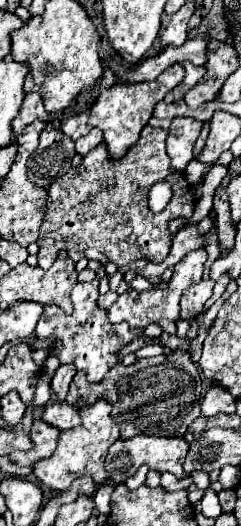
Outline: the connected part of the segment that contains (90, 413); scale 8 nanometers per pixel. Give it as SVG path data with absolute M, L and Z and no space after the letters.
M100 398L92 406L80 408L80 416L82 416L80 426L76 426L72 430L64 430L60 434L56 452L50 458L34 464L34 476L38 478L38 482L52 488L54 492L66 490L72 484L72 480L82 474L90 474L94 478L94 482L98 482L98 484L102 484L108 478L108 474L104 470L104 458L108 454L108 448L120 438L120 428L110 416L110 404Z

